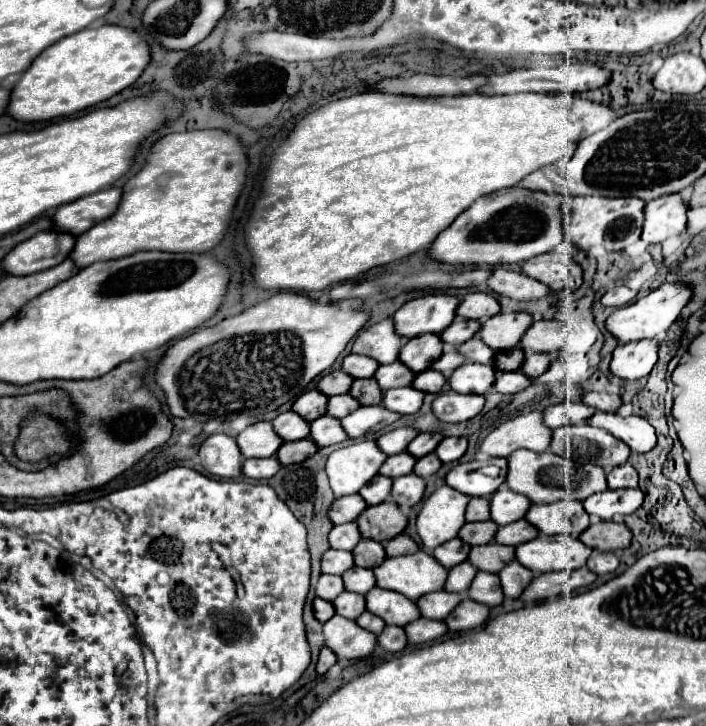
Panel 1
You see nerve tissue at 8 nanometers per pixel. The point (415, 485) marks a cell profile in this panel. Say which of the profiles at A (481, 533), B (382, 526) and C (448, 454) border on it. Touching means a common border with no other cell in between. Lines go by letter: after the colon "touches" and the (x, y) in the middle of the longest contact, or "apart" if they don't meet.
A: apart
B: touches (397, 505)
C: apart

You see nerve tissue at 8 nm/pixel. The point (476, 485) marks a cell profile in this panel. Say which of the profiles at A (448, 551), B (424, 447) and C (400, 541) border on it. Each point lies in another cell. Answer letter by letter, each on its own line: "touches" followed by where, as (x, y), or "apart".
A: apart
B: apart
C: apart

